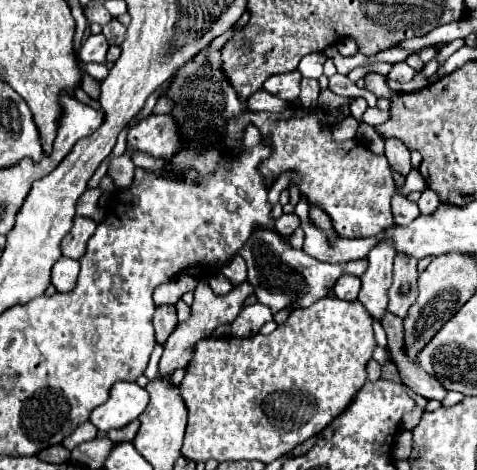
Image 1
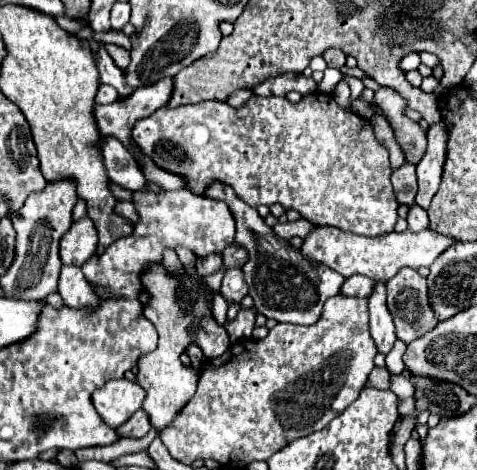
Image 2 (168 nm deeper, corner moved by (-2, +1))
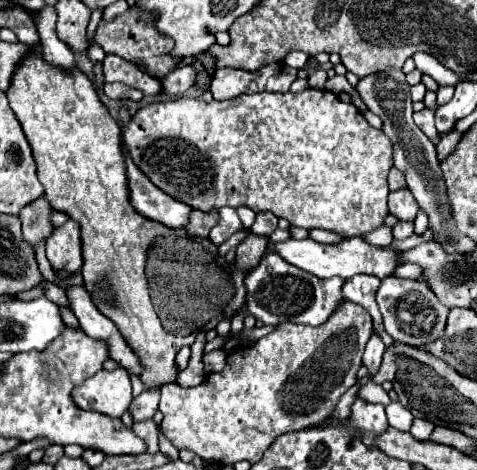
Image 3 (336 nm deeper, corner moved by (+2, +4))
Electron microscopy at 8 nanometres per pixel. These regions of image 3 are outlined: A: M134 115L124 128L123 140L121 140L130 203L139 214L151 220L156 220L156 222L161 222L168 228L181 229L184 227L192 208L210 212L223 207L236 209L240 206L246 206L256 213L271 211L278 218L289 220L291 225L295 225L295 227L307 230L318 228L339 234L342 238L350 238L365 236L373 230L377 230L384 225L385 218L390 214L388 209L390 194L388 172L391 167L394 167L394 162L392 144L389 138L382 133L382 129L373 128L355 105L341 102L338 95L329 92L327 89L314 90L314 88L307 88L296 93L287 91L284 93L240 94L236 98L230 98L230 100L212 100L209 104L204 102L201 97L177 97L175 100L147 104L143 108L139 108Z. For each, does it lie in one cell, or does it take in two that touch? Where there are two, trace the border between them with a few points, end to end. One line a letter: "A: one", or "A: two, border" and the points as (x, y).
A: two, border (123, 140), (132, 161), (158, 187), (174, 199), (192, 207)

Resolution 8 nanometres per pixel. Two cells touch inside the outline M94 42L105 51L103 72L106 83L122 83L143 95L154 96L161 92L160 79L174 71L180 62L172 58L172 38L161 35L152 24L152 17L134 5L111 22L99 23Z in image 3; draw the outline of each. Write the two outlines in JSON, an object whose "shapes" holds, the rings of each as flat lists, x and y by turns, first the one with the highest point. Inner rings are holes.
{"shapes":[[[136,5,128,8,125,13,115,17,111,22,99,23,94,42,101,46,105,53,121,56,121,59,133,62,140,70,157,79,170,74,180,62,170,55,174,46,172,38,161,35,153,26,152,17,148,13,141,12,140,7]],[[106,53,103,59,103,72,106,83,122,83,147,96,159,95,161,92,160,79,146,74,133,62,121,59,121,56]]]}

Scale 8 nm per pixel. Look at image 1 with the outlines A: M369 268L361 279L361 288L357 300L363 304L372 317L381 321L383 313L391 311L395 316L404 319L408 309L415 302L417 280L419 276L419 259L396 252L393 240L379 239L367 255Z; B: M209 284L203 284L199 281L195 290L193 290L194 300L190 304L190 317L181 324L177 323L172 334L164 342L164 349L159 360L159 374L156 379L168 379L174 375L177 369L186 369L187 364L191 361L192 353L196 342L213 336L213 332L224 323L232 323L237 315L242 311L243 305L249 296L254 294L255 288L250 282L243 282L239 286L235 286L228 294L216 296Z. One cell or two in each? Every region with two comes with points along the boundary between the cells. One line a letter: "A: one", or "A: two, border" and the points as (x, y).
A: two, border (396, 252), (393, 258), (391, 282), (387, 291), (386, 308), (388, 310)
B: one

